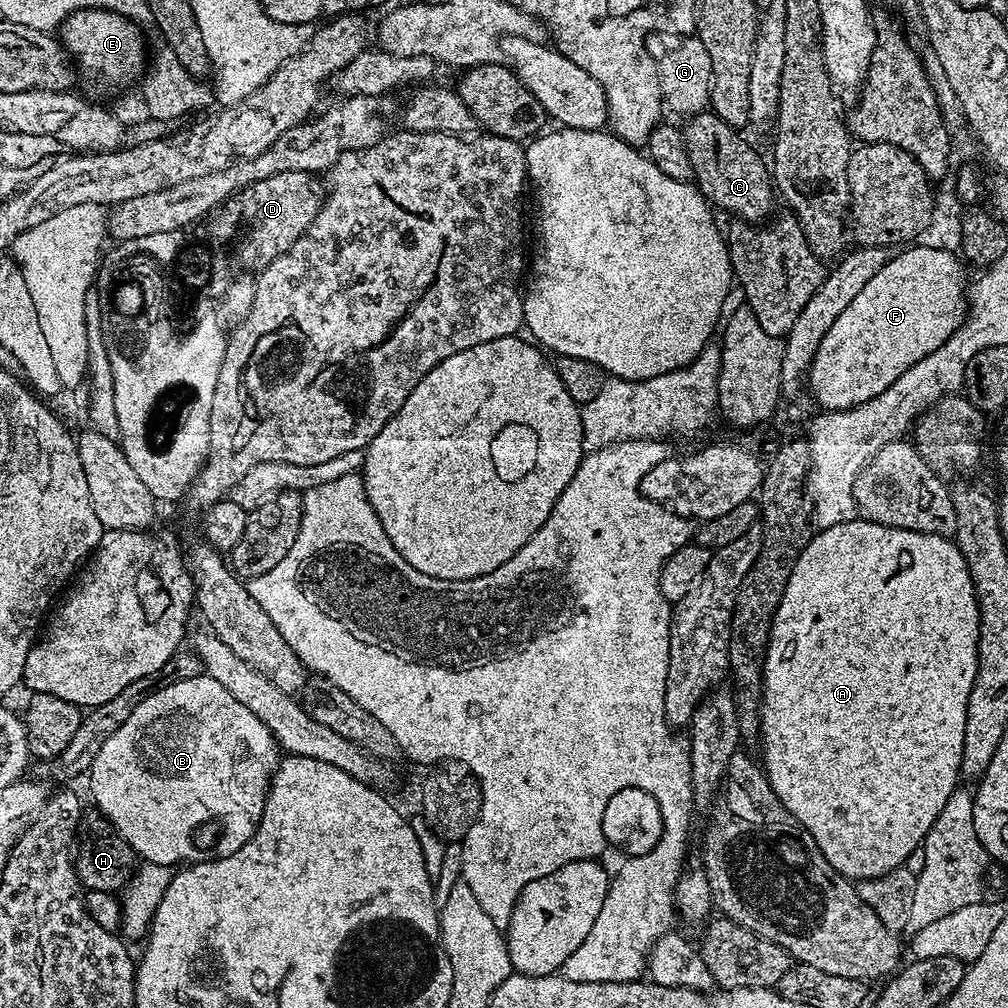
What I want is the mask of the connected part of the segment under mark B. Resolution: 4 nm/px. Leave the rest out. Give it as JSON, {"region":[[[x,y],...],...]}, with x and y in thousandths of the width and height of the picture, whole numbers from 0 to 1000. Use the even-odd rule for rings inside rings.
{"region":[[[199,669],[172,675],[162,681],[164,683],[156,682],[151,686],[139,697],[137,704],[133,704],[133,708],[129,708],[129,712],[125,712],[125,716],[121,716],[105,736],[101,736],[97,752],[93,752],[85,767],[91,794],[96,798],[92,799],[108,817],[113,818],[132,846],[148,857],[175,859],[189,854],[194,845],[189,829],[209,813],[218,817],[222,824],[222,830],[211,839],[209,848],[232,847],[232,843],[244,839],[260,812],[266,781],[270,778],[274,759],[280,753],[279,743],[264,716],[240,700],[240,696],[236,696],[220,677]]]}

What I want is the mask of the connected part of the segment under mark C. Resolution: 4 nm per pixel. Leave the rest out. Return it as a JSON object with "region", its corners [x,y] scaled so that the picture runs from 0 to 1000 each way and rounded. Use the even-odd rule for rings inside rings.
{"region":[[[705,109],[691,111],[678,120],[677,134],[681,153],[685,157],[688,182],[707,207],[723,210],[723,215],[739,220],[758,220],[768,198],[768,184],[763,164],[725,127]]]}

